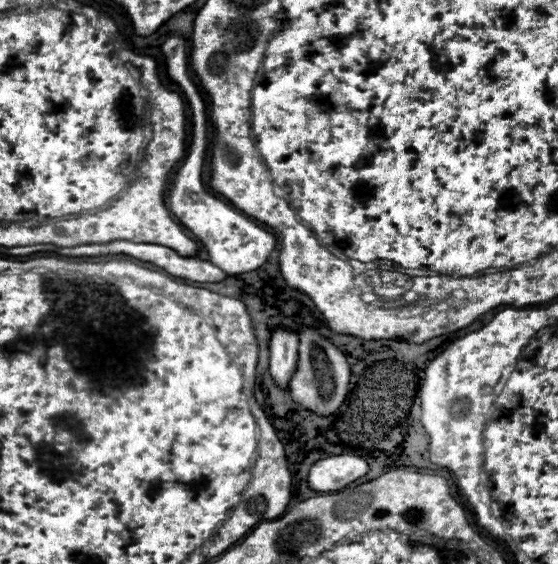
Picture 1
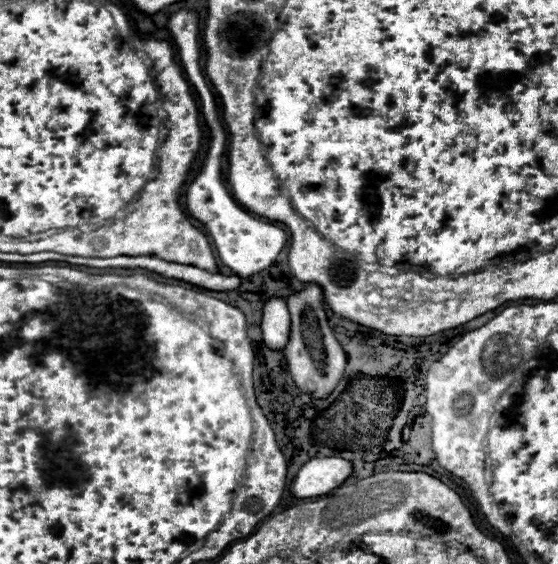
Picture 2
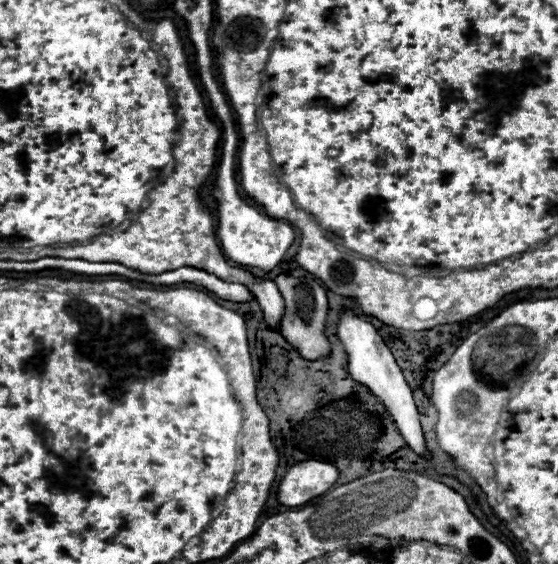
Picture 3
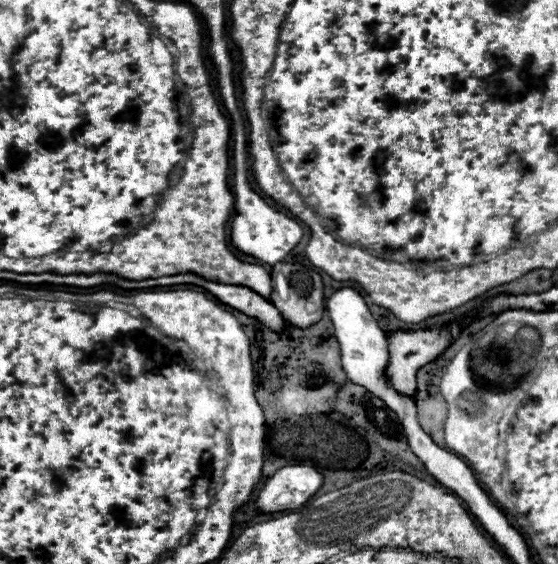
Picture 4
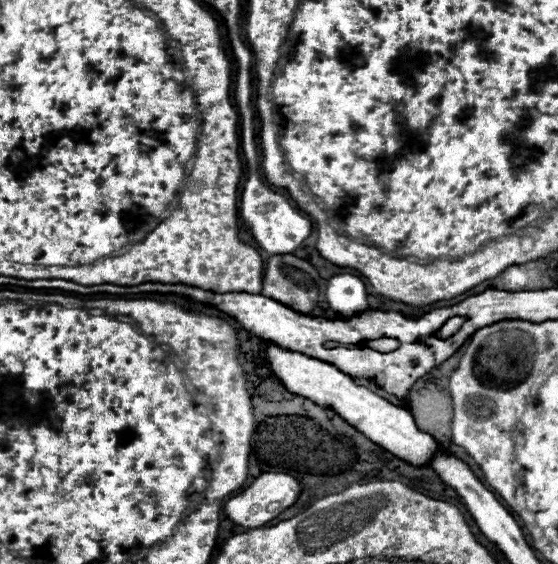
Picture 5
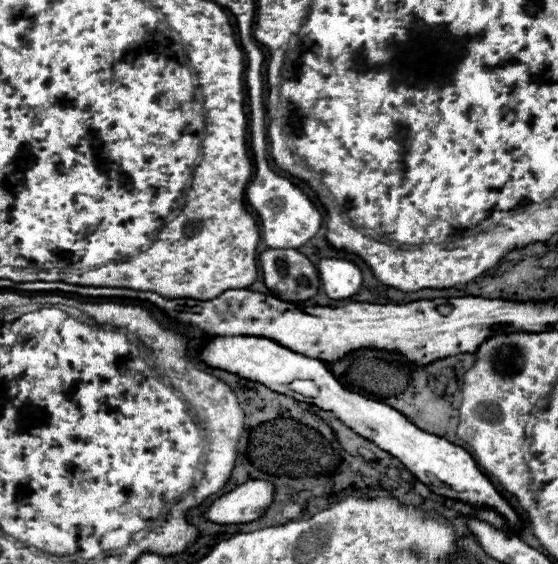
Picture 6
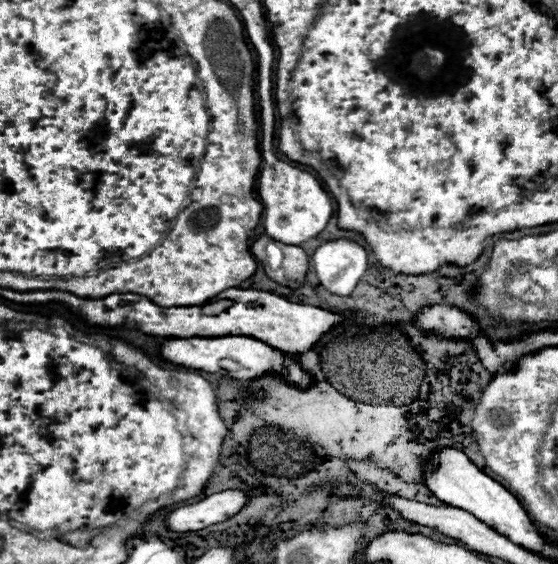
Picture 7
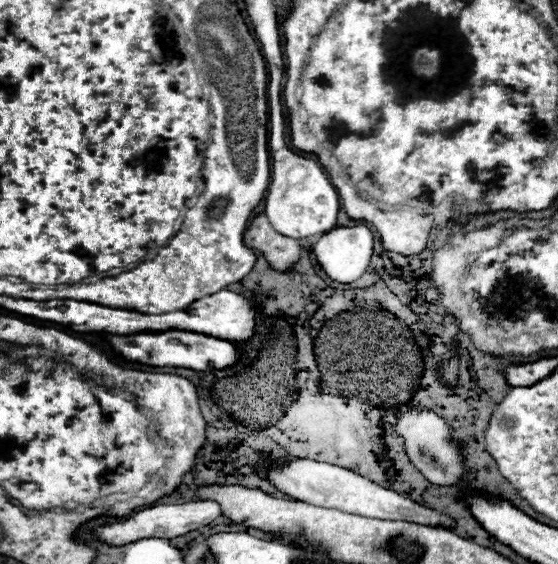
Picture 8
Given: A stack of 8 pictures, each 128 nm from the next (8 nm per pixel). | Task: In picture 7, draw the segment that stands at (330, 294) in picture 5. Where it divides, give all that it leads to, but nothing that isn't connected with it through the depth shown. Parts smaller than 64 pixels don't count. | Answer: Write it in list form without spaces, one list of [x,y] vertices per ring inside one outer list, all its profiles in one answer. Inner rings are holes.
[[[334,240],[314,252],[312,264],[320,284],[330,294],[348,296],[364,276],[368,256],[366,250],[352,240]]]

